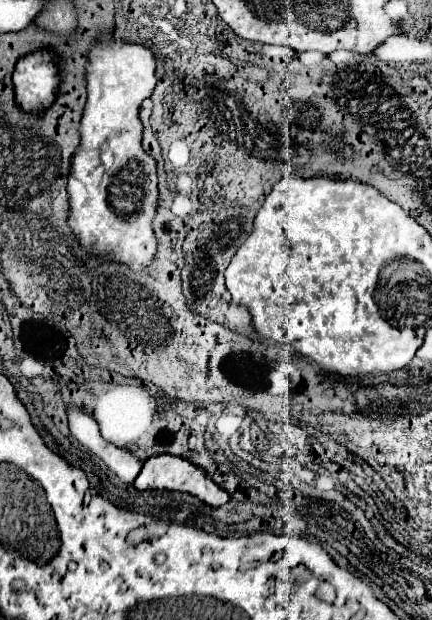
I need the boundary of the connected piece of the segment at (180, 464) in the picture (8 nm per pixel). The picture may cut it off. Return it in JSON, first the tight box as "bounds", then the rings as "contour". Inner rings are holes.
{"bounds":[135,455,229,507],"contour":[[[153,455],[143,463],[141,473],[135,479],[135,489],[139,491],[147,491],[147,489],[163,489],[163,491],[179,491],[179,493],[189,493],[193,497],[197,497],[199,501],[203,501],[209,507],[221,507],[229,501],[229,495],[225,489],[221,489],[219,485],[215,485],[209,477],[203,475],[203,471],[199,471],[199,467],[195,467],[193,463],[189,463],[183,457],[175,457],[175,455]]]}

